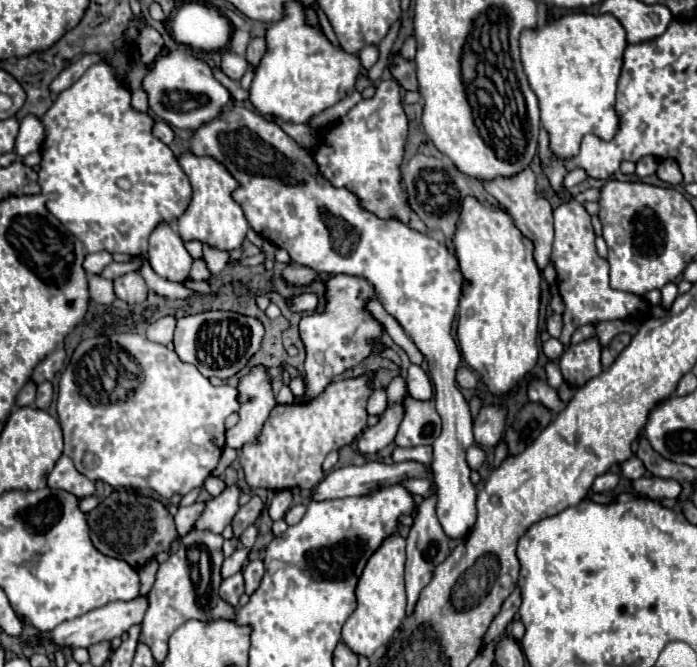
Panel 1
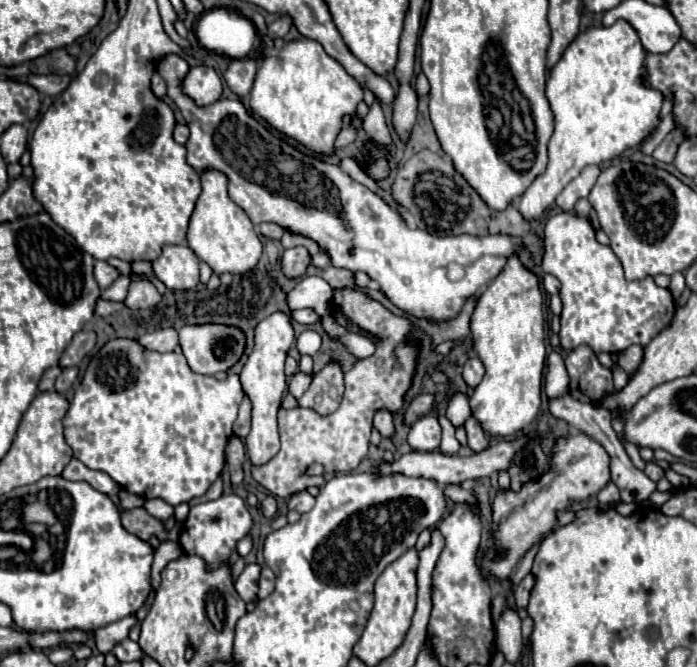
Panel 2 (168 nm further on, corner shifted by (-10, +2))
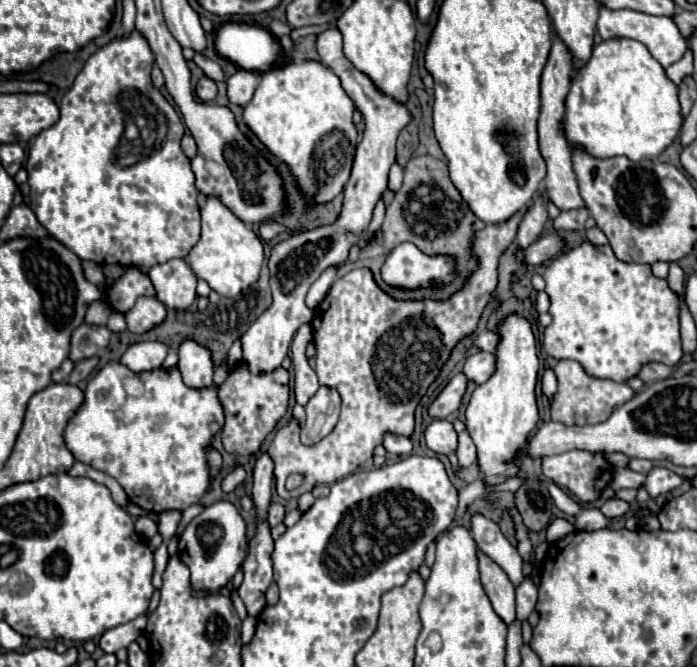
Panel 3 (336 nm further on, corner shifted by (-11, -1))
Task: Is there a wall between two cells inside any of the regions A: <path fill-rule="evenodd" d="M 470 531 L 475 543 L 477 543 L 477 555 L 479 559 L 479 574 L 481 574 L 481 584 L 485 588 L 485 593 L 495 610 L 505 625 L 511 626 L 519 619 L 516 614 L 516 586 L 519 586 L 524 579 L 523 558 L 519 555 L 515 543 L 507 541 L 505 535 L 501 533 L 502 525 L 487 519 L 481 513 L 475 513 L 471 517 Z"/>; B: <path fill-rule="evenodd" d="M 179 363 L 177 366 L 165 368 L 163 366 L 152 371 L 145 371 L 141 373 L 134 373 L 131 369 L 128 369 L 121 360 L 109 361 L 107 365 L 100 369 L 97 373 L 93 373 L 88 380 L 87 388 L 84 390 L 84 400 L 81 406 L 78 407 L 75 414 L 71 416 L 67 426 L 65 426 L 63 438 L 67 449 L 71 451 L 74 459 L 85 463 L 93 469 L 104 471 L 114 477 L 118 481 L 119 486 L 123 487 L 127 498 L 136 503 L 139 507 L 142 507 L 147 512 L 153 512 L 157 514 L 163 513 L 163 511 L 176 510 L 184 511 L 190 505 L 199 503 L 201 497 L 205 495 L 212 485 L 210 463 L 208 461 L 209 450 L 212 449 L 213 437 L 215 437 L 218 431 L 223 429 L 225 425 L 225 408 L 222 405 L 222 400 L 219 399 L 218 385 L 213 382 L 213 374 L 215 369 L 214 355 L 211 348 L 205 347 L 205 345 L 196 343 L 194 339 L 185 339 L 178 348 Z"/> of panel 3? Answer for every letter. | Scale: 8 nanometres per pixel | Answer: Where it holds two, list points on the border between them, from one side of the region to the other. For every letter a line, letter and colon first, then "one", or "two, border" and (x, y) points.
A: two, border (478, 550), (480, 549), (486, 554), (515, 586)
B: two, border (177, 366), (182, 380), (190, 386), (201, 387), (214, 384)

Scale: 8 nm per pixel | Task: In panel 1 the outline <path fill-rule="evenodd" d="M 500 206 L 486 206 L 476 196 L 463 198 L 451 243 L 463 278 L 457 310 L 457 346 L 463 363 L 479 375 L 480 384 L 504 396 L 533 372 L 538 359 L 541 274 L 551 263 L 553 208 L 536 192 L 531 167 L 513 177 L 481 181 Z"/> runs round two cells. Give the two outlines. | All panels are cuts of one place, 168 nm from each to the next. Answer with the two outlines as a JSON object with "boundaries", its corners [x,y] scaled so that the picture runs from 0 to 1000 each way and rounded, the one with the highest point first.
{"boundaries":[[[[762,250],[747,255],[736,265],[709,265],[704,271],[690,271],[692,280],[703,294],[712,297],[740,334],[742,343],[766,367],[766,390],[776,408],[791,394],[792,367],[795,360],[793,312],[789,303],[769,288],[769,261]]],[[[683,294],[664,297],[654,346],[647,364],[664,417],[664,433],[656,465],[656,519],[664,544],[687,562],[689,576],[709,592],[723,594],[765,558],[772,538],[770,502],[773,489],[776,405],[766,390],[766,367],[742,343],[736,327],[717,309],[697,309]]]]}

